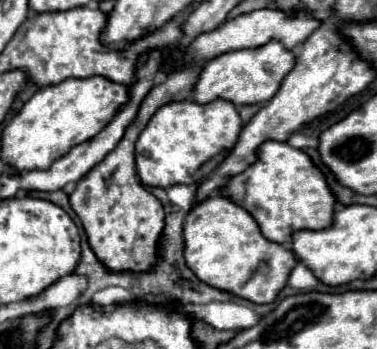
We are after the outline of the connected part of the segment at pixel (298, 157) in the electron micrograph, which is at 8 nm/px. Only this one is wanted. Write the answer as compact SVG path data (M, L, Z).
M263 142L259 146L259 158L243 174L231 176L221 188L221 194L245 208L259 224L261 234L277 244L289 244L293 230L321 230L333 222L335 196L325 176L305 152L285 142Z

